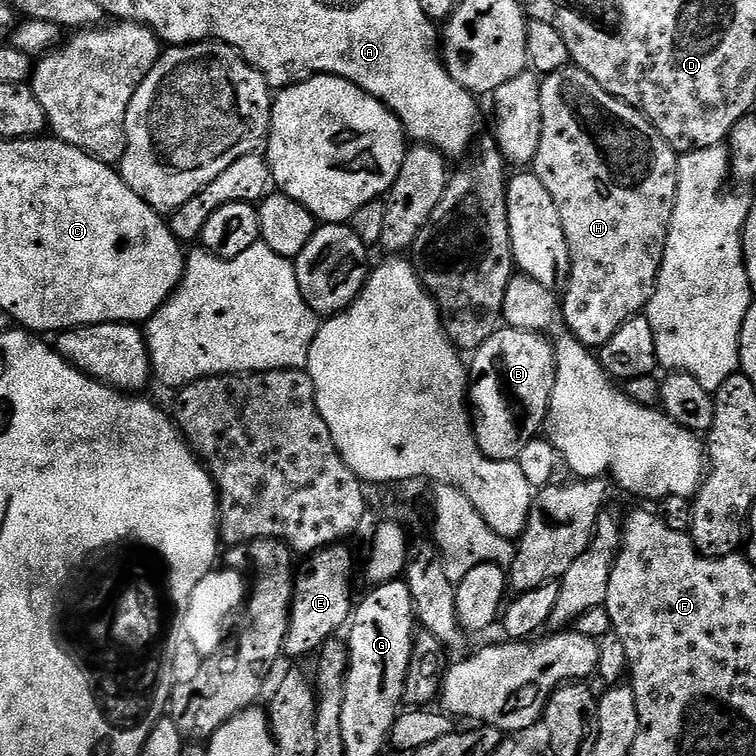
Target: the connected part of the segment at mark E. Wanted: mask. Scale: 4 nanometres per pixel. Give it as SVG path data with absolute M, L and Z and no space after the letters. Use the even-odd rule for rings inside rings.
M337 542L321 548L319 552L307 557L308 565L304 573L295 577L292 590L292 607L288 613L288 633L285 634L285 653L292 656L304 656L307 652L315 653L324 647L324 643L333 639L336 632L349 623L354 607L352 600L352 571L356 560L352 557L349 545Z

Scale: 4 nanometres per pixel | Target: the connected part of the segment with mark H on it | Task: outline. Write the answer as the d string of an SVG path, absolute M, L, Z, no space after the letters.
M565 66L559 68L556 72L549 72L541 79L540 82L540 102L542 104L542 132L540 134L540 141L538 142L538 152L534 161L534 171L536 177L542 182L542 186L546 186L546 190L550 190L550 198L554 200L554 206L558 208L558 218L562 222L562 230L566 238L566 246L568 247L568 263L566 265L566 276L568 272L568 285L564 288L564 296L562 292L562 311L564 313L564 326L567 331L572 333L572 337L580 340L587 348L598 350L610 338L614 338L616 331L626 323L627 320L633 320L635 316L641 315L647 309L652 291L656 288L656 276L660 272L660 259L664 253L664 243L668 237L668 222L672 217L672 203L676 200L676 161L678 154L672 149L667 142L659 136L654 130L654 126L647 120L640 112L634 111L626 102L622 102L618 98L614 98L606 90L602 90L602 86L598 86L598 82L594 82L594 78L590 78L590 74L586 74L575 66Z

